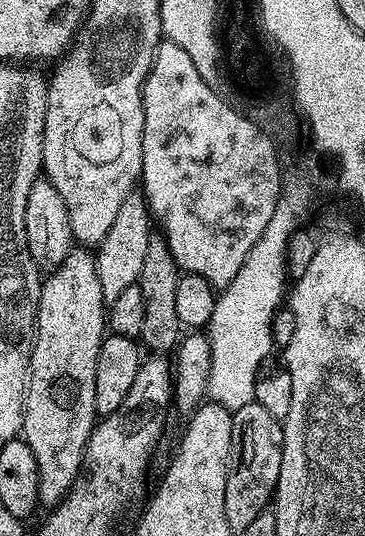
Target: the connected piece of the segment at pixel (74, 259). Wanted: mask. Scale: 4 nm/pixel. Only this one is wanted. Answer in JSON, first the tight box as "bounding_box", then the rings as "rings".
{"bounding_box":[21,248,107,508],"rings":[[[74,248],[41,283],[37,305],[37,329],[33,335],[33,351],[29,357],[29,381],[25,384],[25,411],[21,421],[23,440],[37,461],[37,497],[40,505],[52,508],[81,471],[85,445],[99,415],[95,408],[95,364],[99,360],[101,342],[107,337],[107,304],[99,288],[97,263],[85,248]]]}

